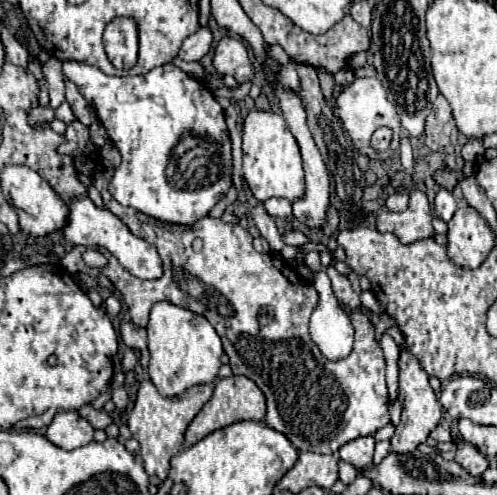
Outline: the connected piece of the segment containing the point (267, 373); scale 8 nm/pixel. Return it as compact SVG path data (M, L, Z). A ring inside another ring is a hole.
M96 164L94 170L94 186L104 198L104 206L118 216L124 224L130 224L130 232L148 244L154 244L158 248L158 254L162 256L162 270L164 274L158 280L138 280L136 276L130 276L126 268L106 248L94 246L94 250L102 252L108 258L106 268L90 268L82 260L84 246L74 246L60 264L70 272L86 272L90 276L104 274L110 278L114 288L122 294L128 310L126 320L134 322L136 326L148 324L148 312L150 306L166 300L176 306L188 308L196 314L202 314L208 318L208 322L214 326L218 336L222 338L224 352L230 358L230 368L234 376L246 376L254 380L254 384L262 390L266 398L266 420L264 424L268 428L274 428L282 432L296 450L310 450L320 454L332 454L346 442L374 434L378 428L384 428L390 422L388 416L388 388L386 388L386 374L384 374L384 354L374 338L374 326L370 318L362 310L348 310L348 316L354 320L354 350L342 358L342 360L326 360L320 352L320 348L310 340L308 334L308 322L312 316L312 310L318 306L318 292L312 284L304 284L298 280L298 274L290 264L276 258L274 254L260 254L252 248L252 236L242 226L232 226L222 220L214 220L210 216L204 216L194 226L178 226L160 222L156 218L150 218L134 208L126 208L118 204L110 192L108 192L108 180L112 178L112 168L104 168L102 164Z

